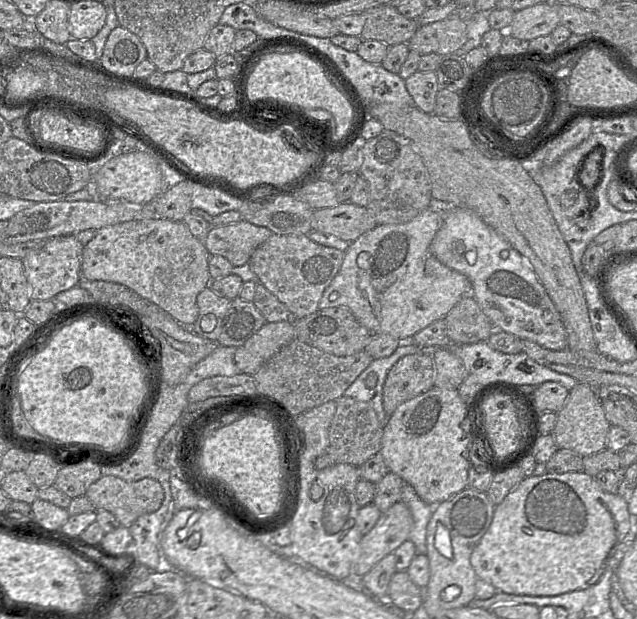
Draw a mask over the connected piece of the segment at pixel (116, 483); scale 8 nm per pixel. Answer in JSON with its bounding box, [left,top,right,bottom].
[85,475,164,527]

